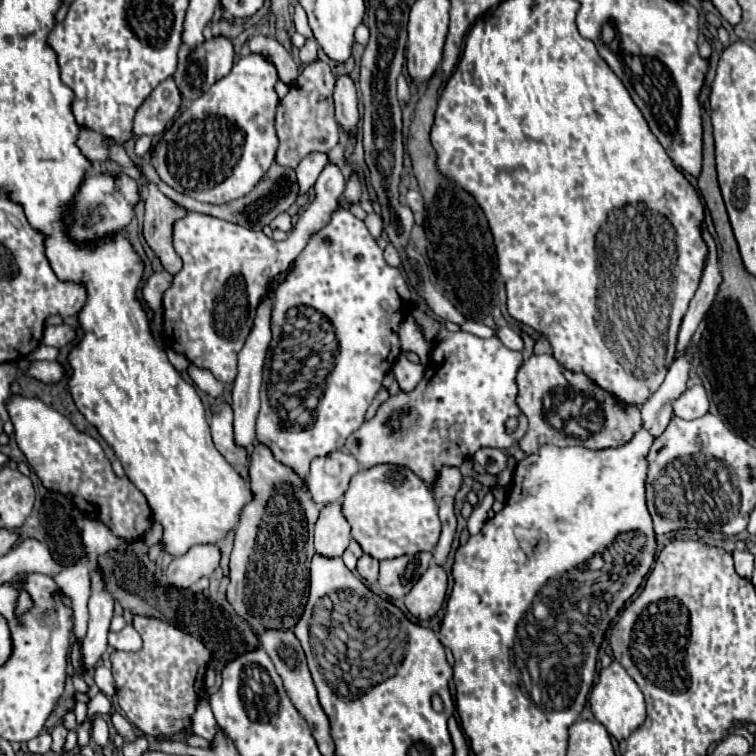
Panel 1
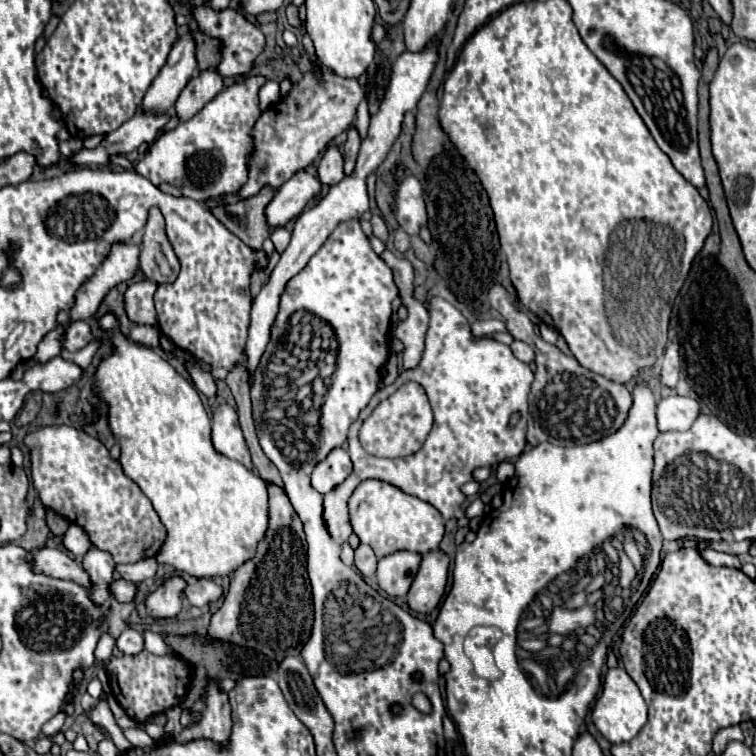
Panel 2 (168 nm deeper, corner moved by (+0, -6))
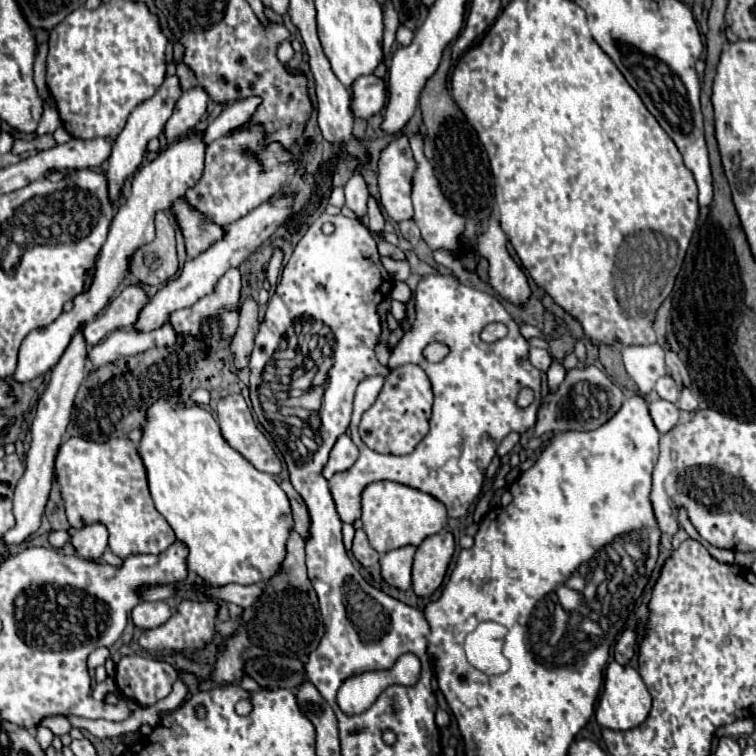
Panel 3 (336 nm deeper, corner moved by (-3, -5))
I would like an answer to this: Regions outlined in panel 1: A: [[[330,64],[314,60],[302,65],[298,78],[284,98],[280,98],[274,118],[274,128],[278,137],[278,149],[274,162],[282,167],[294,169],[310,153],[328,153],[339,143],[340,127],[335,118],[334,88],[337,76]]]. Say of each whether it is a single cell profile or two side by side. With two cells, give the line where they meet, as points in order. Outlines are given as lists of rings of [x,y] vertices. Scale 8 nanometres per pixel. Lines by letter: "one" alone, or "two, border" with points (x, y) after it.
A: one

